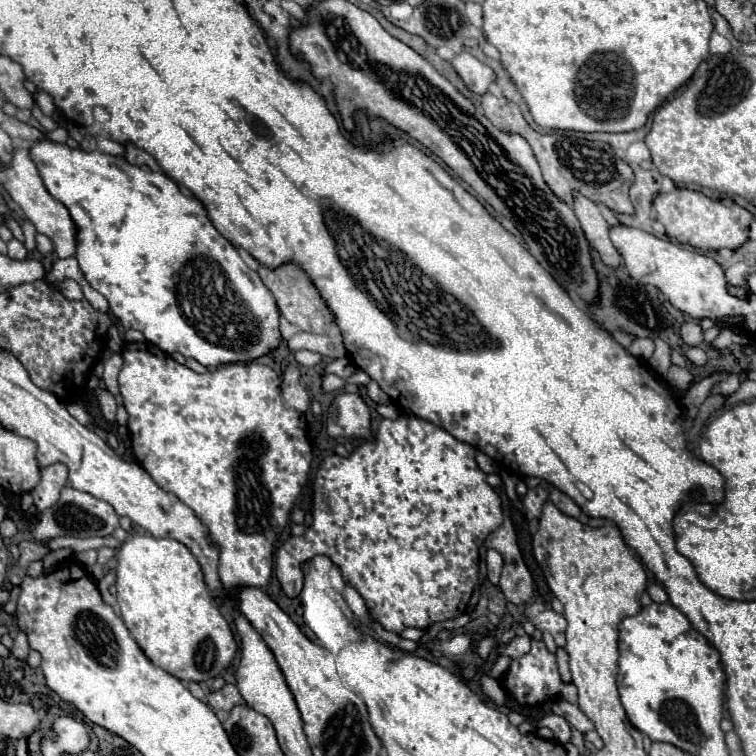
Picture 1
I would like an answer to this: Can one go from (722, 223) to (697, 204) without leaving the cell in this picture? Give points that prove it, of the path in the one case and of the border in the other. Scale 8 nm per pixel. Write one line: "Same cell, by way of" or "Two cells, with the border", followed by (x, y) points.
Same cell, by way of (717, 208)

